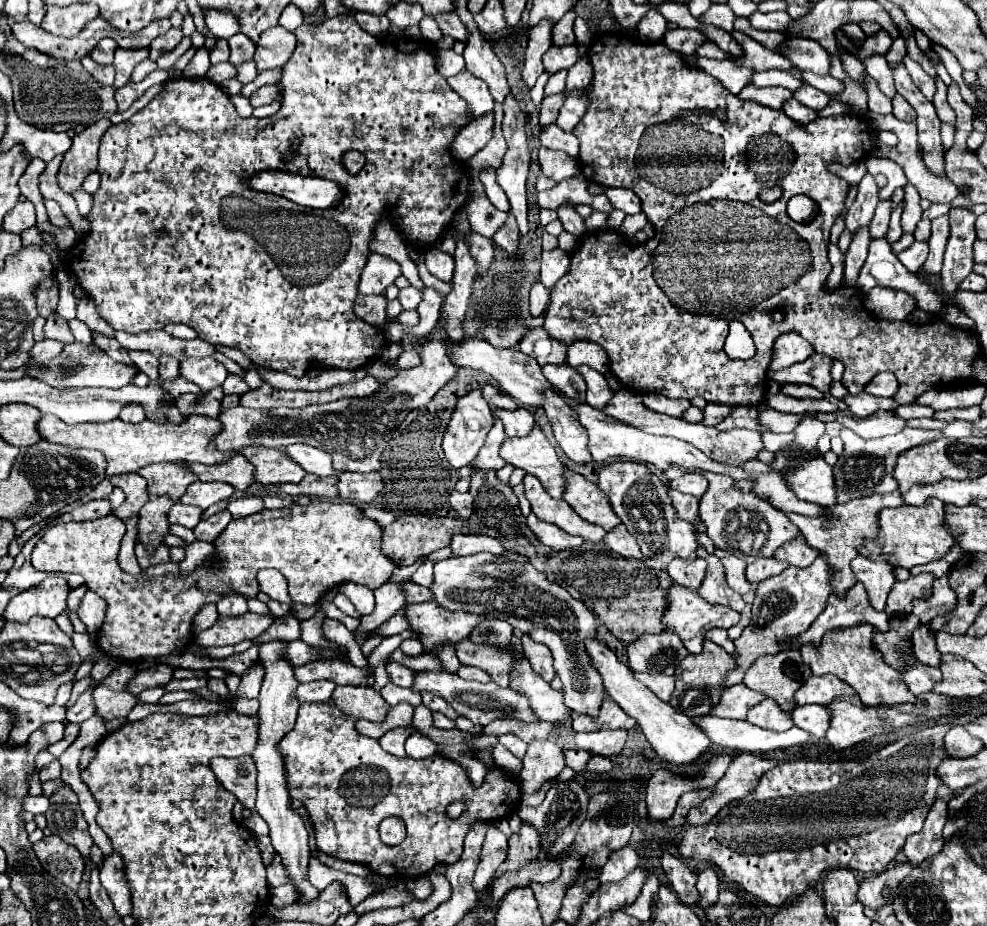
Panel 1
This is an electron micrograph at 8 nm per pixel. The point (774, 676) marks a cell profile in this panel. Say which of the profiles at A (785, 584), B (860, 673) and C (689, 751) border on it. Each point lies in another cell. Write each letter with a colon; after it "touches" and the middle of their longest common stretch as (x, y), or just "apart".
A: touches (762, 656)
B: touches (804, 661)
C: apart

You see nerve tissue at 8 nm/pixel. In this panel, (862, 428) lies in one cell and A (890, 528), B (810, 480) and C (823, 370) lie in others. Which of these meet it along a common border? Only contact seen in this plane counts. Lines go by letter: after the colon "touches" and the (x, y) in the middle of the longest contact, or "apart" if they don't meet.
A: apart
B: apart
C: apart

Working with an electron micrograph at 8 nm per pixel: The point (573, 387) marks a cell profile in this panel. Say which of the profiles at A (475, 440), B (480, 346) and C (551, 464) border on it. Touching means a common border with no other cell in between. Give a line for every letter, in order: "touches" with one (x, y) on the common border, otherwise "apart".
A: apart
B: touches (547, 380)
C: apart

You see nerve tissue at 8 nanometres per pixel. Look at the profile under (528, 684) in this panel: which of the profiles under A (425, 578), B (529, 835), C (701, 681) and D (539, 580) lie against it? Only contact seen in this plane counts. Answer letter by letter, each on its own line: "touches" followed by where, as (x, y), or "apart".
A: apart
B: apart
C: apart
D: touches (564, 702)

